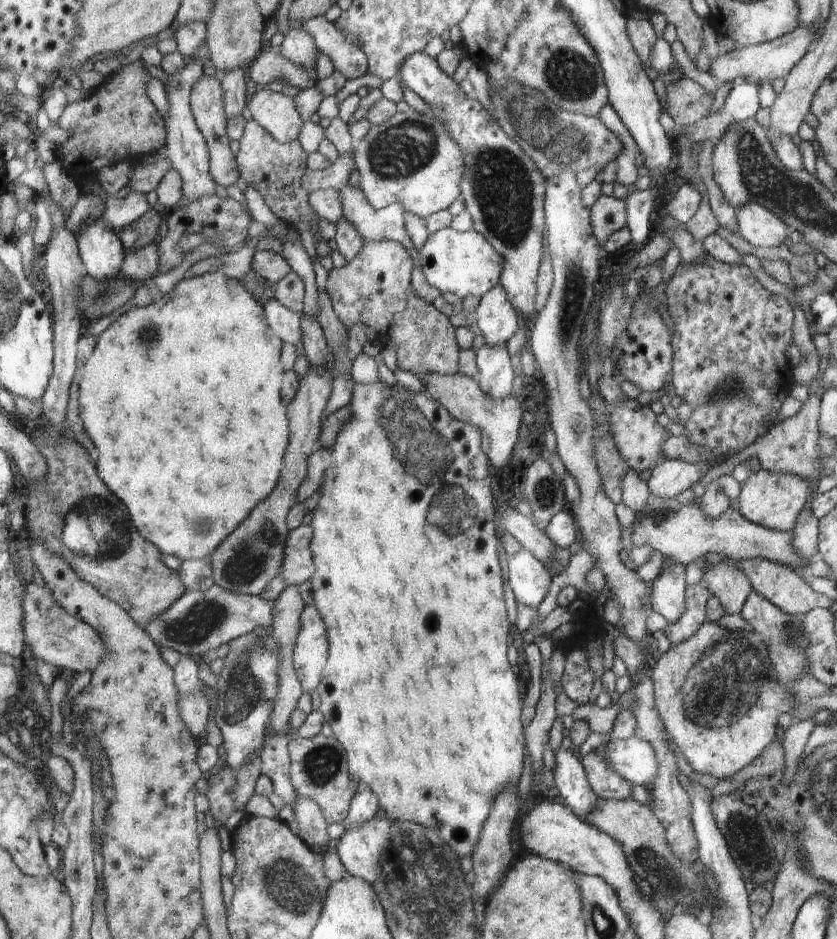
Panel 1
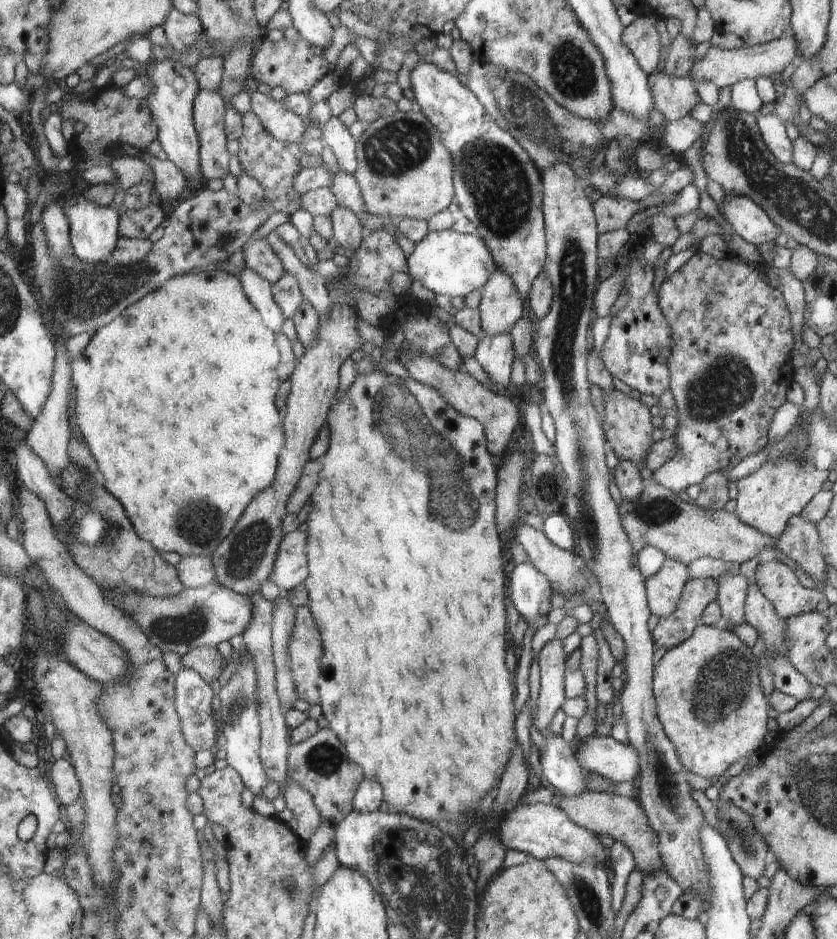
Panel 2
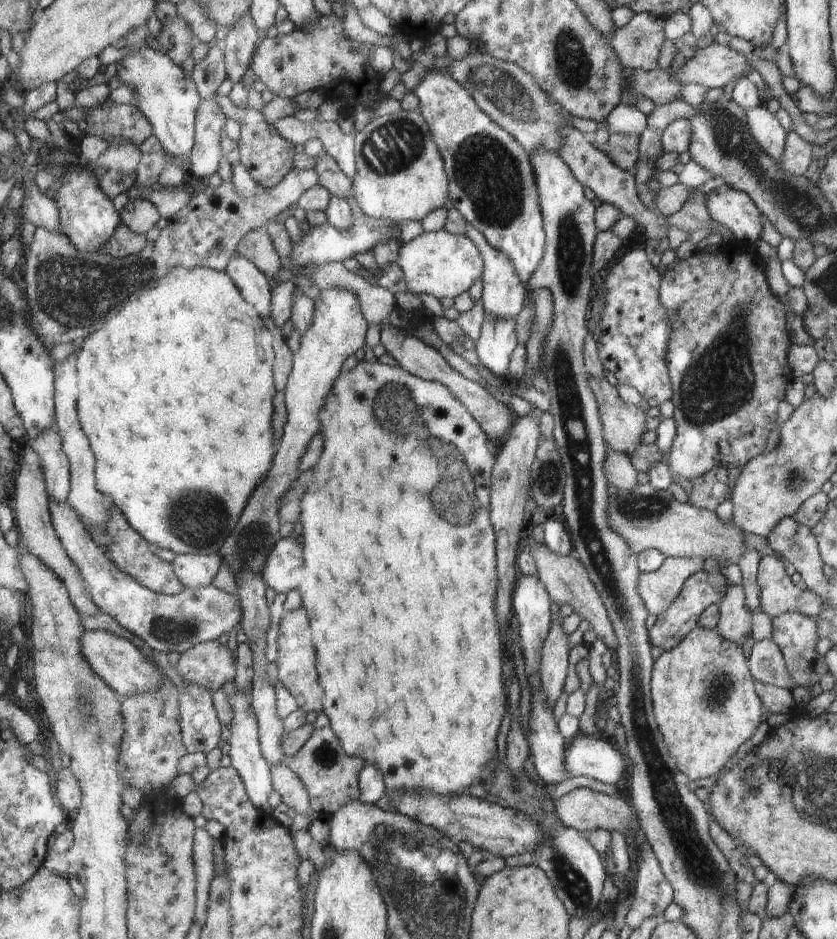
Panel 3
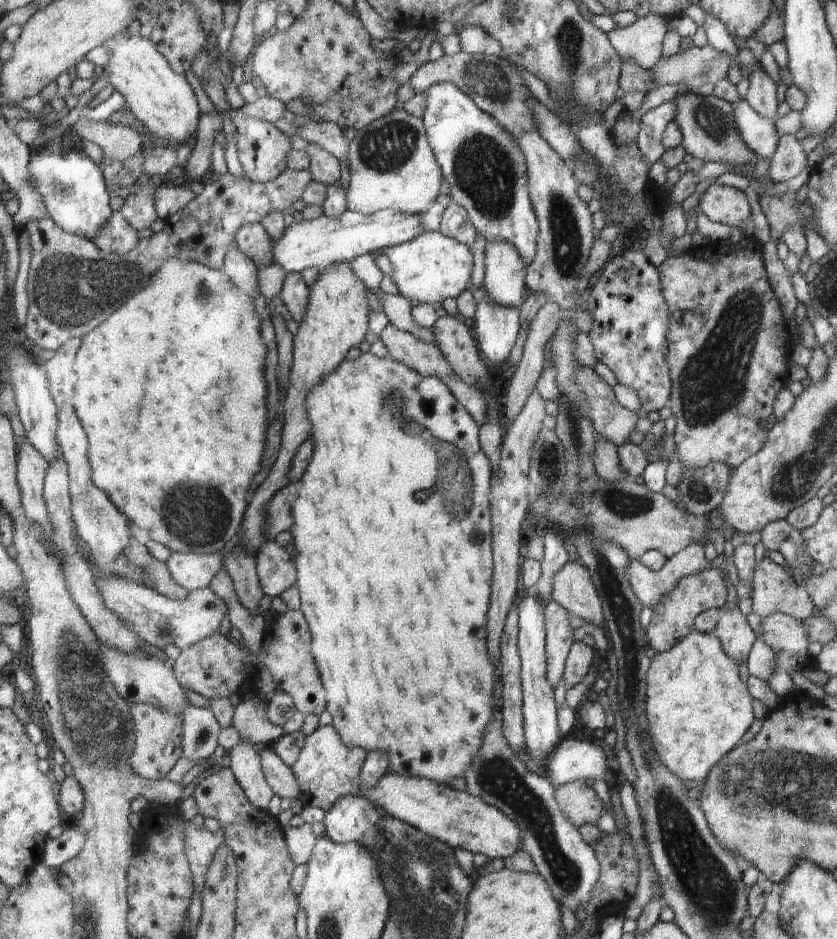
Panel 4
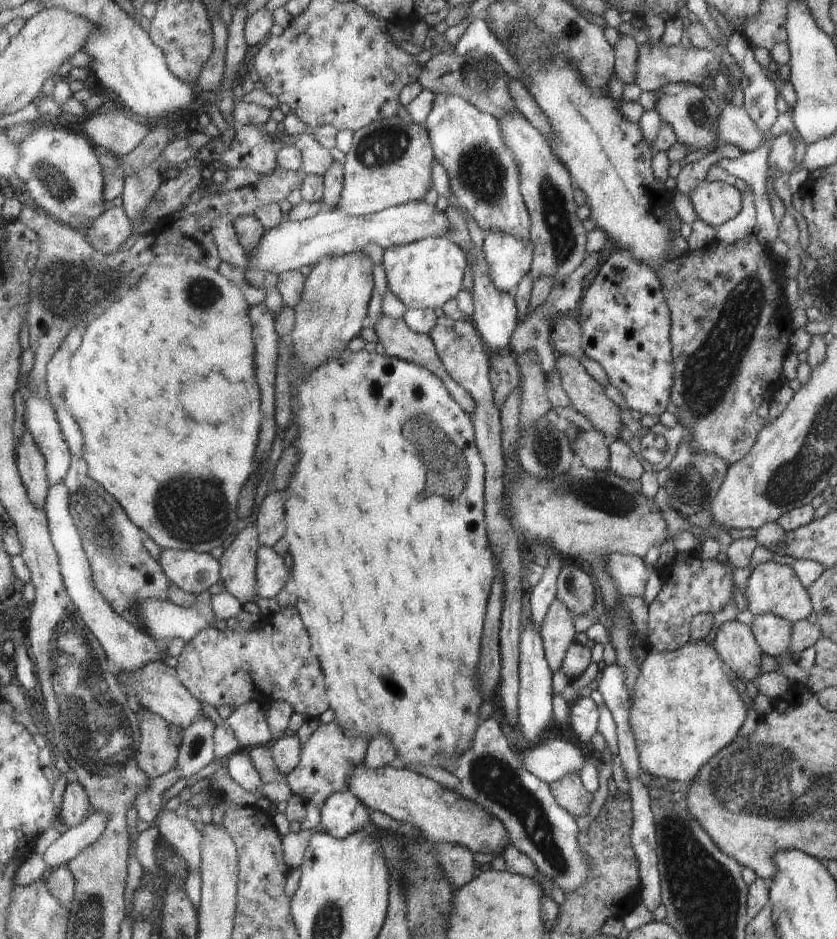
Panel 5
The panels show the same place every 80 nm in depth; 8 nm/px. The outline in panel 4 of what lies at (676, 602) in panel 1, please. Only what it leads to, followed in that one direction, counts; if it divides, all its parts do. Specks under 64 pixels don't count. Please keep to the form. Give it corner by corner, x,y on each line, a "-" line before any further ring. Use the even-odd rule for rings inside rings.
696,541
685,549
667,558
659,571
650,571
638,559
629,562
625,577
631,591
638,597
643,606
653,609
662,596
668,594
682,576
697,573
708,567
703,553
703,544

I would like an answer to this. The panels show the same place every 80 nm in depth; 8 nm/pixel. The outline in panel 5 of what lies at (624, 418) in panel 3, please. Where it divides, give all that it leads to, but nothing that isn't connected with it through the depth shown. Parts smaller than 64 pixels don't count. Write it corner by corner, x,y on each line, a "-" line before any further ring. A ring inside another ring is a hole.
559,354
555,365
573,408
590,420
598,432
604,433
610,440
615,439
620,428
618,408
604,394
603,386
590,378
575,356

